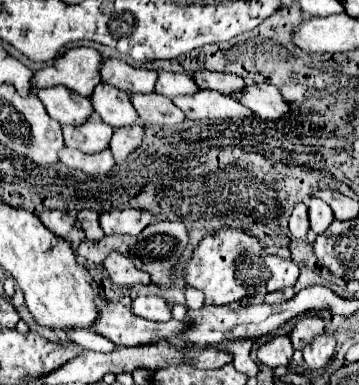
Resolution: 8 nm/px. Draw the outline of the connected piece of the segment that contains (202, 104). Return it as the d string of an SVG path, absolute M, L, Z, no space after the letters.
M198 90L192 96L176 96L172 102L186 114L190 120L214 120L214 118L228 118L228 120L246 120L254 118L254 114L240 106L234 98L224 96L212 90Z

